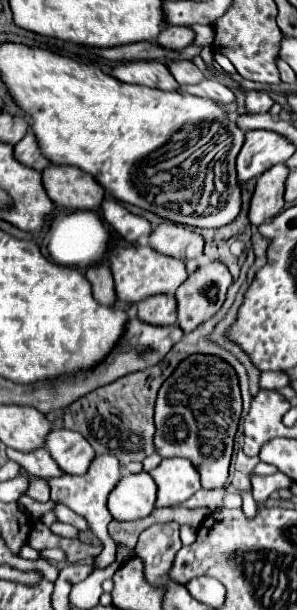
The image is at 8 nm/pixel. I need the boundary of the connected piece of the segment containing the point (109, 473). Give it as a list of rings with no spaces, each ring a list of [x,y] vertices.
[[[97,455],[93,465],[89,467],[89,473],[85,473],[85,475],[65,475],[65,477],[57,477],[57,479],[49,479],[51,501],[63,503],[71,511],[81,515],[89,523],[89,531],[103,541],[105,550],[102,550],[101,554],[94,559],[95,564],[99,567],[107,567],[116,558],[115,542],[109,541],[109,535],[107,535],[107,525],[113,521],[109,509],[107,509],[107,497],[119,483],[119,479],[121,479],[121,463],[113,455]]]

